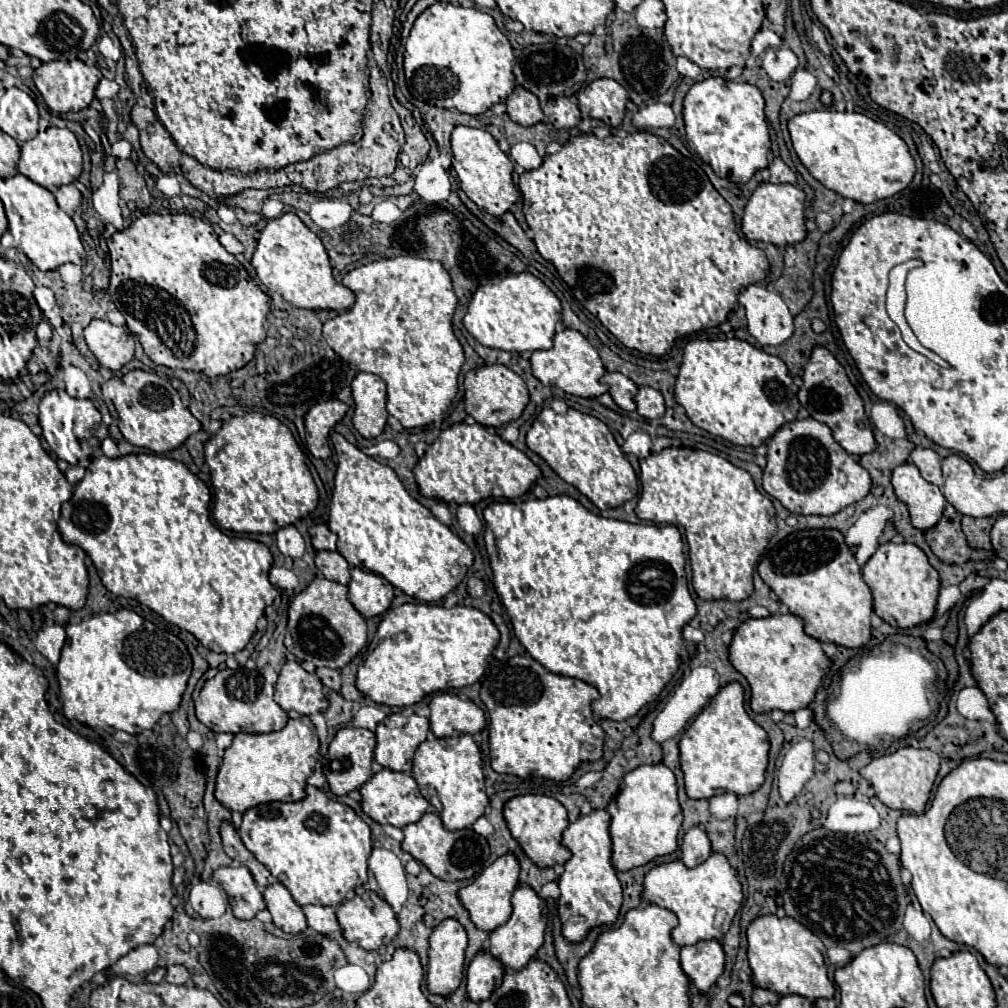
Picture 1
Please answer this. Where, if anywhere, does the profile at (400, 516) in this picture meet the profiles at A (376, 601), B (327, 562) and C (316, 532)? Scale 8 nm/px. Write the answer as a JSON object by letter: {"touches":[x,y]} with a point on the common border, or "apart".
{"A":{"touches":[376,573]},"B":{"touches":[344,557]},"C":{"touches":[333,533]}}

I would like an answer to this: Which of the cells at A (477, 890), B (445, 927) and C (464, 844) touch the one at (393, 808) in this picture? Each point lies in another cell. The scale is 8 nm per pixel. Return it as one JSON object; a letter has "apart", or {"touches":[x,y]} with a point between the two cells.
{"A":"apart","B":"apart","C":{"touches":[415,821]}}

